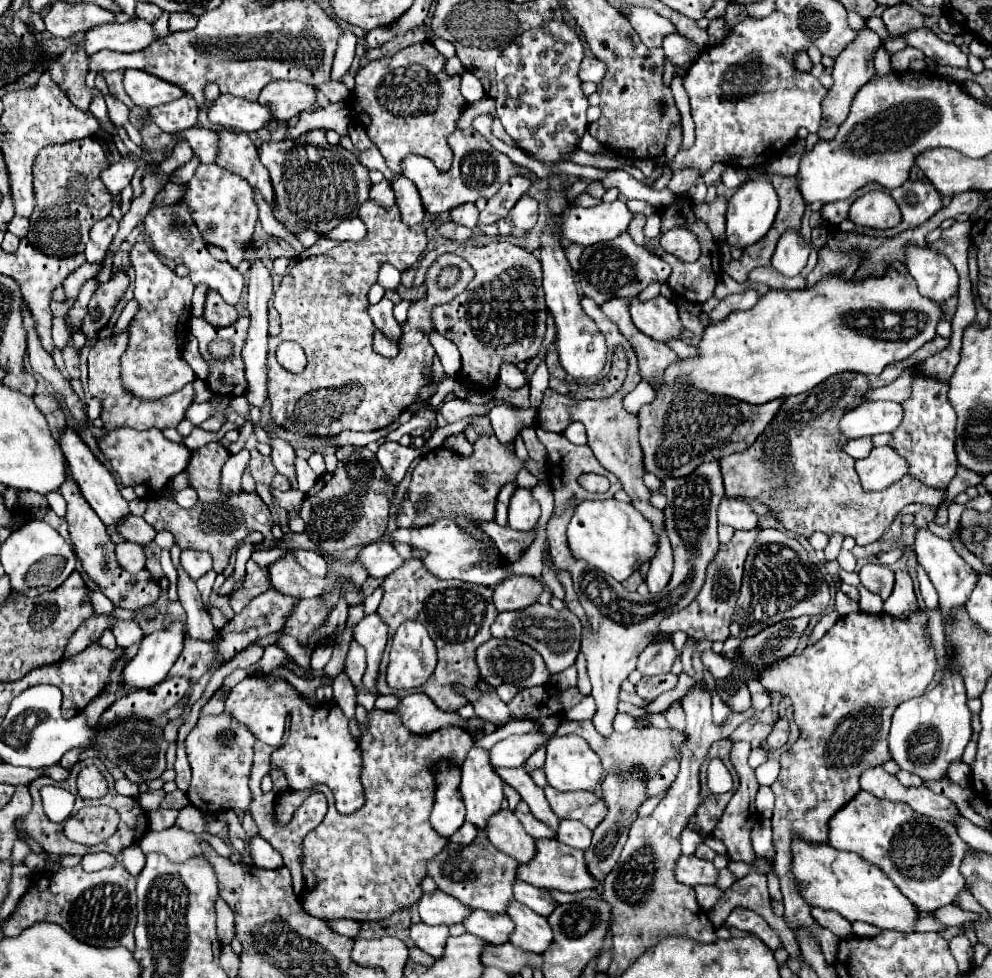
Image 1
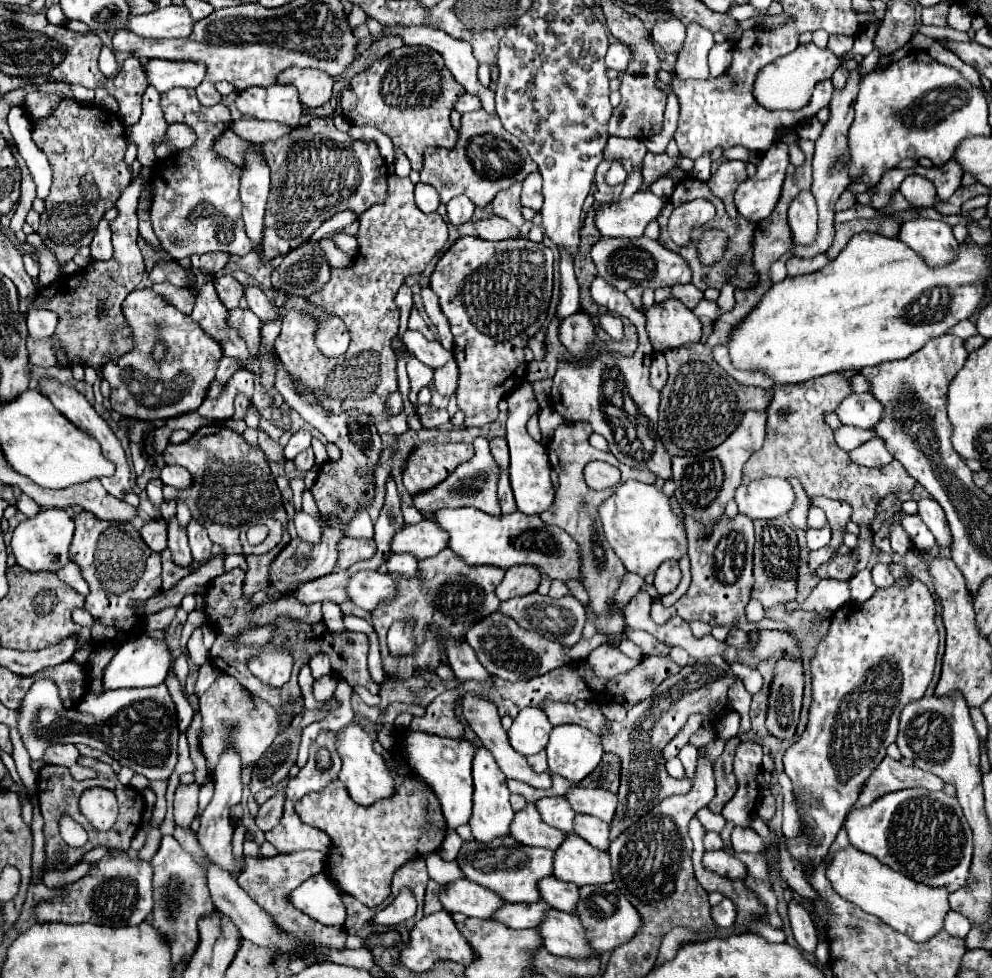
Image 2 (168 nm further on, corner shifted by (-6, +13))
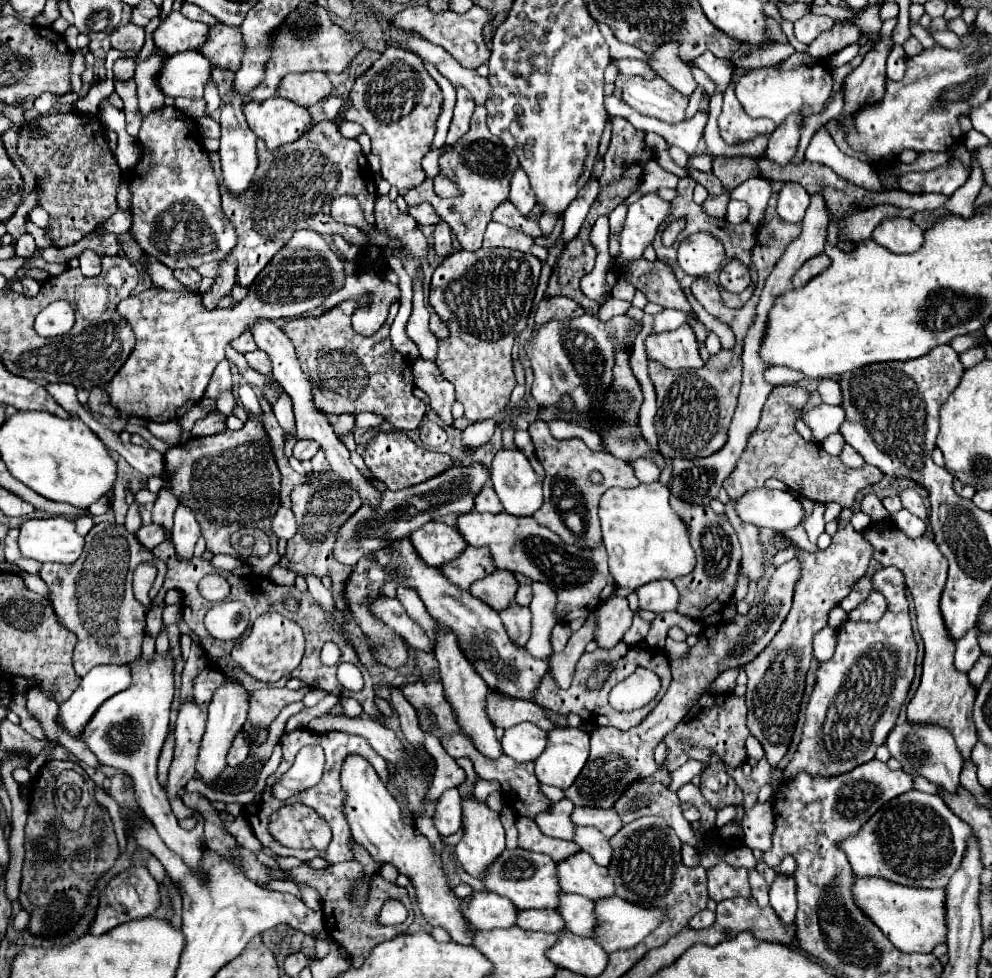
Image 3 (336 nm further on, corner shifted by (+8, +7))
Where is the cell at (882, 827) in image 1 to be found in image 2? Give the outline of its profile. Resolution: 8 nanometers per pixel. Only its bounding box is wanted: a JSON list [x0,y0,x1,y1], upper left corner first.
[844,789,974,893]

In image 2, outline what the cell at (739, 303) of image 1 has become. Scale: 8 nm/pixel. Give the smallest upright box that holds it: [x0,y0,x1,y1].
[694,299,722,321]

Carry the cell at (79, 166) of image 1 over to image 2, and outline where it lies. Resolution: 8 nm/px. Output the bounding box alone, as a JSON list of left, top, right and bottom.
[32,99,132,277]

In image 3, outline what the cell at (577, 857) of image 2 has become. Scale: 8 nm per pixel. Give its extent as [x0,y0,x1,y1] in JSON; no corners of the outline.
[558,853,614,901]

